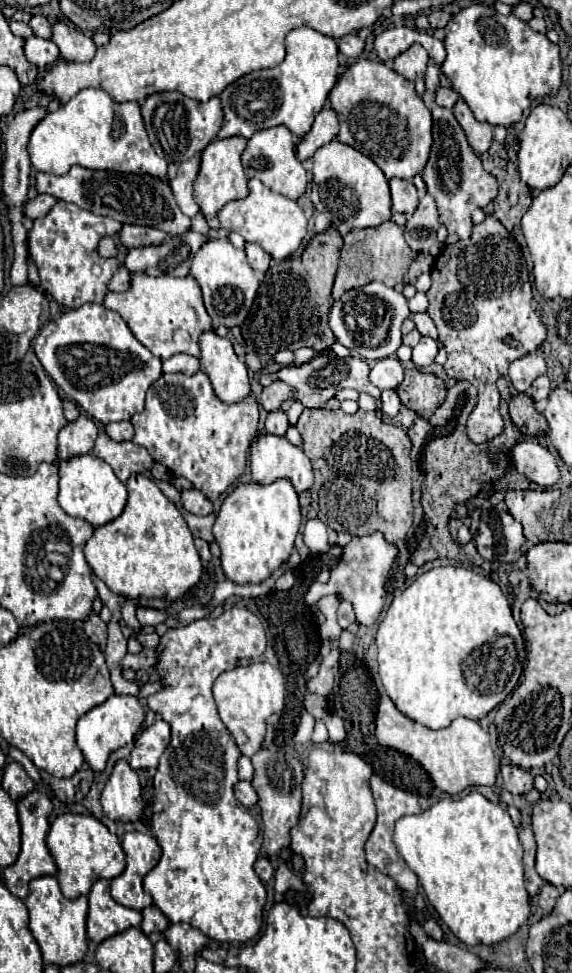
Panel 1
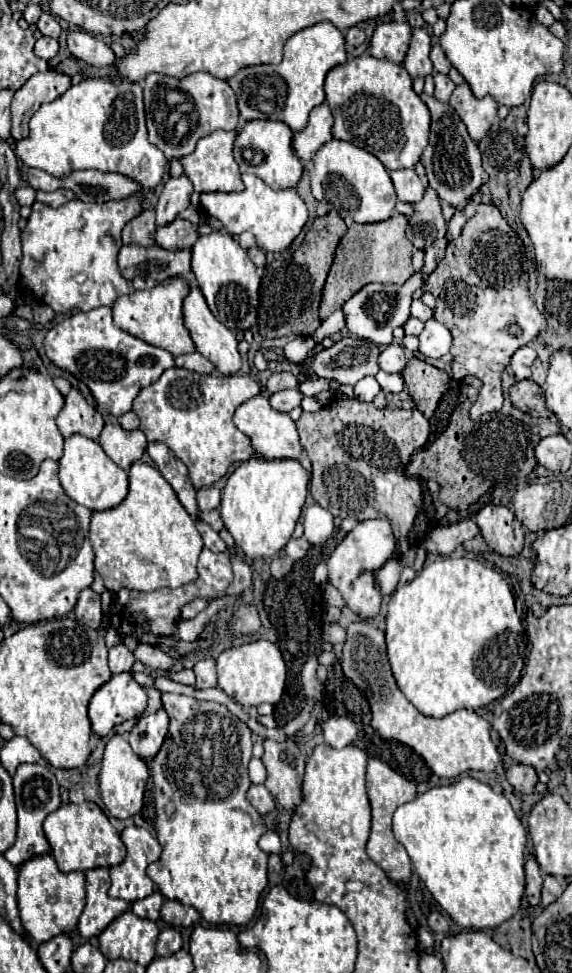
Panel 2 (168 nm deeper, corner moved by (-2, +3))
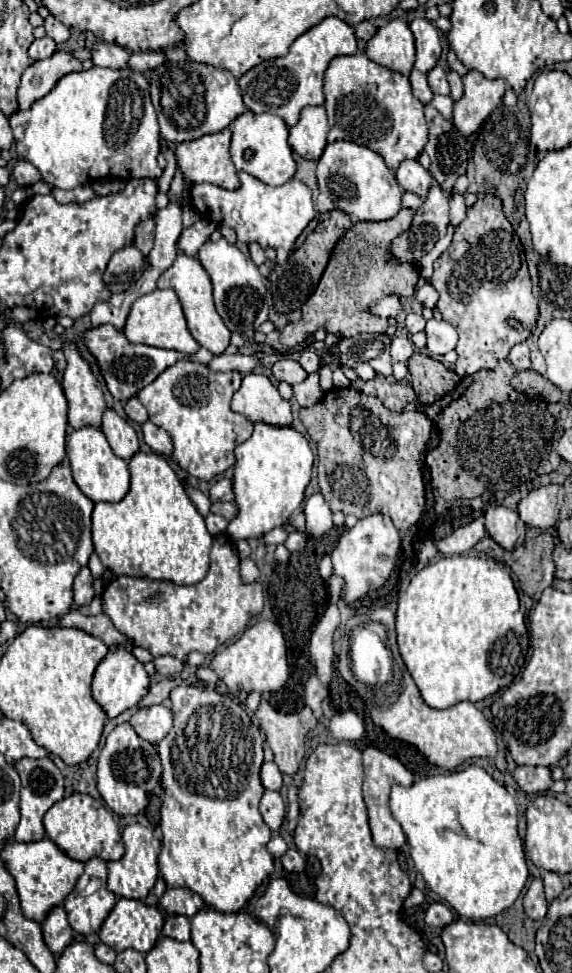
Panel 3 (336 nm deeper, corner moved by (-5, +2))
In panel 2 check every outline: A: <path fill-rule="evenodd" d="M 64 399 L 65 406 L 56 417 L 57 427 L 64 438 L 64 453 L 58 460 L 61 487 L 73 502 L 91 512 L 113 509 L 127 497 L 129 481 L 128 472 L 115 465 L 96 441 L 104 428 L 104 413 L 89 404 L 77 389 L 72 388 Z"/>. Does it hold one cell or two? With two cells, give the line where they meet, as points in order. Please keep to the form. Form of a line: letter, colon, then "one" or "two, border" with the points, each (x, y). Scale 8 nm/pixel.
A: two, border (64, 438), (76, 433), (95, 440)

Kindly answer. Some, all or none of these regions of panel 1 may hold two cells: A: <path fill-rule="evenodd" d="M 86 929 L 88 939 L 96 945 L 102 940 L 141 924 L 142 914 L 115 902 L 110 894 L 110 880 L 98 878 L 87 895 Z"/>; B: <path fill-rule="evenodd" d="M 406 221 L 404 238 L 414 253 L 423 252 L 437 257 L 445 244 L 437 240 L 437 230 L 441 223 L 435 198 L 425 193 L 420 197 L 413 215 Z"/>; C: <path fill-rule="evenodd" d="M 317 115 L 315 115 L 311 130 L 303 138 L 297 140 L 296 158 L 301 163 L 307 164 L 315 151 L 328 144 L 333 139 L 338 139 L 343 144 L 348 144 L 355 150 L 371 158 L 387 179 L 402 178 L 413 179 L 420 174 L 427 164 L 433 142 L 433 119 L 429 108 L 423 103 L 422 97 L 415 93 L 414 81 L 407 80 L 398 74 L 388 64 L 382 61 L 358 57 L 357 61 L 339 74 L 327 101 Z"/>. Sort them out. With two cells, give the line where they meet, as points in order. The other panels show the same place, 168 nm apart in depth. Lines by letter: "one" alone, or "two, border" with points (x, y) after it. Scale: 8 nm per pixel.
A: one
B: one
C: two, border (328, 104), (339, 124), (336, 138)

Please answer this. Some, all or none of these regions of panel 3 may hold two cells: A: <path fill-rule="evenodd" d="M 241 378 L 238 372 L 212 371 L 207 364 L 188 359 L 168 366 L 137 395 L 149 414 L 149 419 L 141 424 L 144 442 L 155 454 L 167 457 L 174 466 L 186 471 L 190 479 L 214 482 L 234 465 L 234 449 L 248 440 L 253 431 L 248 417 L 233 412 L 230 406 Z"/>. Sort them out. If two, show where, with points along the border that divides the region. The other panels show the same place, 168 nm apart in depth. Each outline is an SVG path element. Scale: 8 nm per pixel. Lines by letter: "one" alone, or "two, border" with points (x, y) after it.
A: two, border (149, 419), (159, 425), (171, 437), (172, 451), (170, 459)

